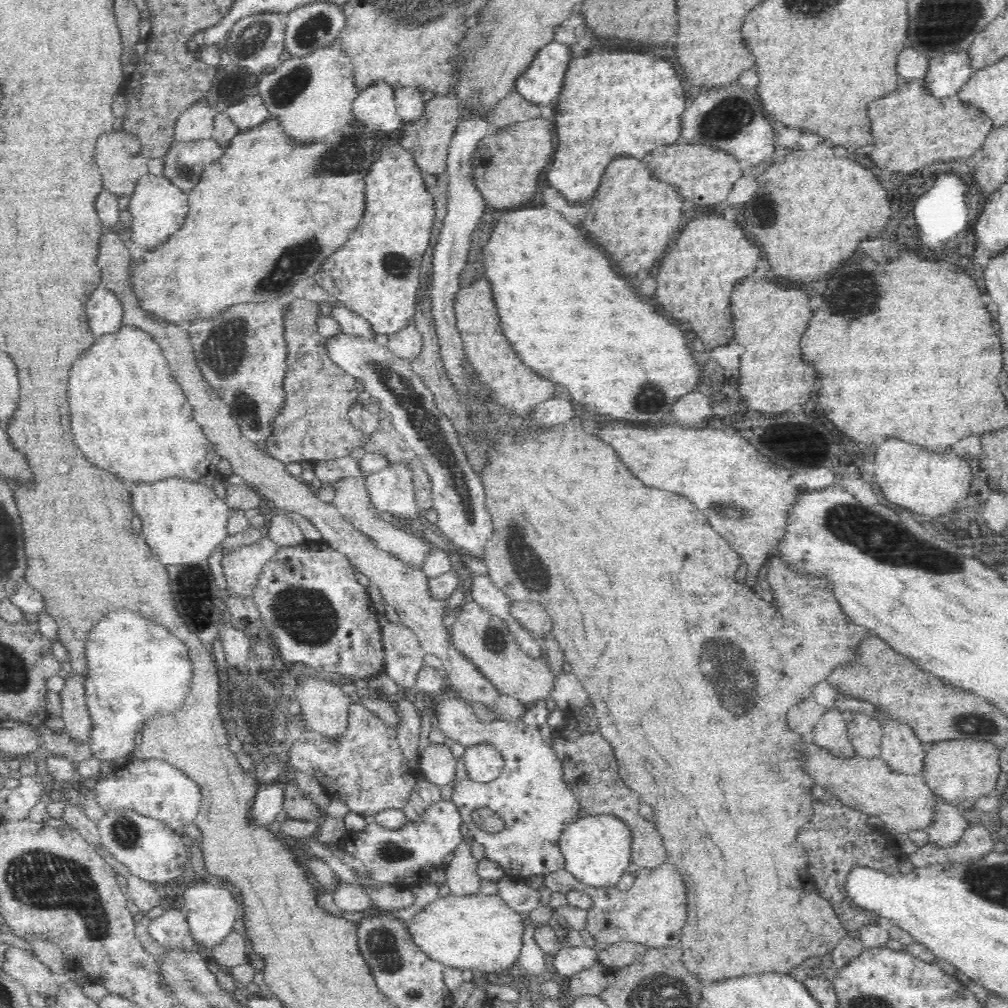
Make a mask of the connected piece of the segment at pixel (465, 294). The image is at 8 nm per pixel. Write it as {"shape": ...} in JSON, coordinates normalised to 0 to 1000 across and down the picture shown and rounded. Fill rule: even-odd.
{"shape":[[[484,275],[469,280],[467,284],[457,286],[451,296],[452,323],[459,337],[459,347],[462,357],[488,381],[488,389],[492,389],[490,396],[496,397],[496,402],[502,402],[513,413],[527,409],[533,401],[550,393],[550,379],[534,373],[526,363],[522,363],[512,347],[508,345],[506,337],[500,333],[496,323],[494,306],[488,292],[488,282]],[[496,389],[496,391],[494,391]]]}

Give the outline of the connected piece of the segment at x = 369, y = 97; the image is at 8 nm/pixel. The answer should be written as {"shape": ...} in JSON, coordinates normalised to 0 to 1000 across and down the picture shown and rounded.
{"shape":[[[374,82],[361,89],[350,103],[350,114],[358,129],[387,133],[400,124],[391,103],[392,90],[385,83]]]}

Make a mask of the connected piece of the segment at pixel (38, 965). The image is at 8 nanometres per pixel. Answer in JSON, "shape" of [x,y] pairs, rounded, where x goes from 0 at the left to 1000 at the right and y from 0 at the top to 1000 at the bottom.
{"shape":[[[10,938],[5,949],[3,962],[24,977],[28,984],[53,990],[57,987],[59,977],[53,970],[54,966],[32,944]]]}

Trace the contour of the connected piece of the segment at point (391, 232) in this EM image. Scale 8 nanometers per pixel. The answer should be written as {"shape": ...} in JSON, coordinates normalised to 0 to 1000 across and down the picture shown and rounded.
{"shape":[[[396,143],[379,147],[377,157],[367,165],[360,178],[363,183],[363,206],[357,222],[347,231],[347,238],[319,260],[318,267],[311,276],[336,302],[365,317],[373,331],[386,333],[401,327],[412,311],[413,290],[417,286],[417,262],[430,227],[431,195],[429,189],[423,188],[409,153]]]}

